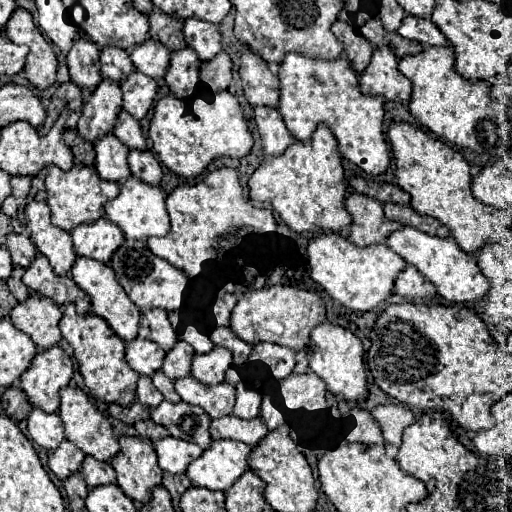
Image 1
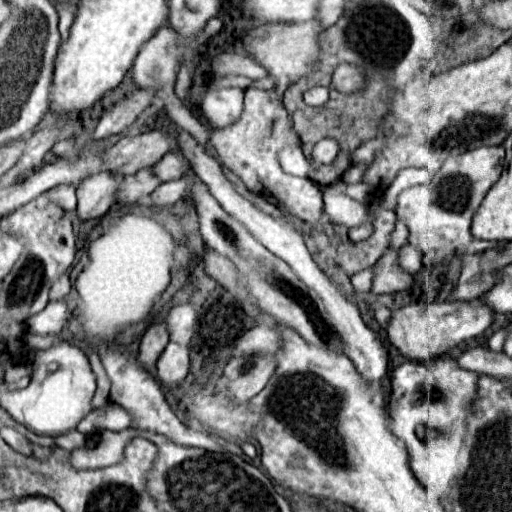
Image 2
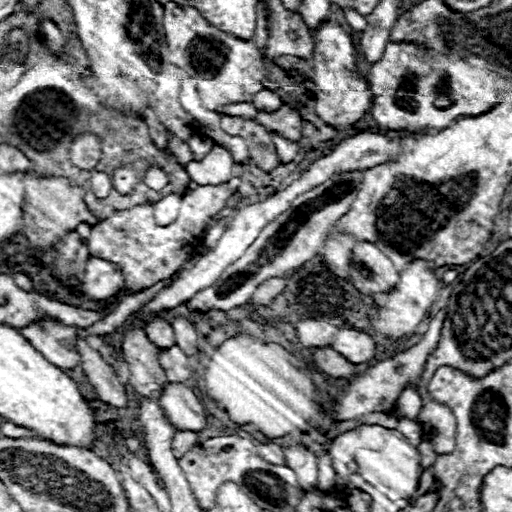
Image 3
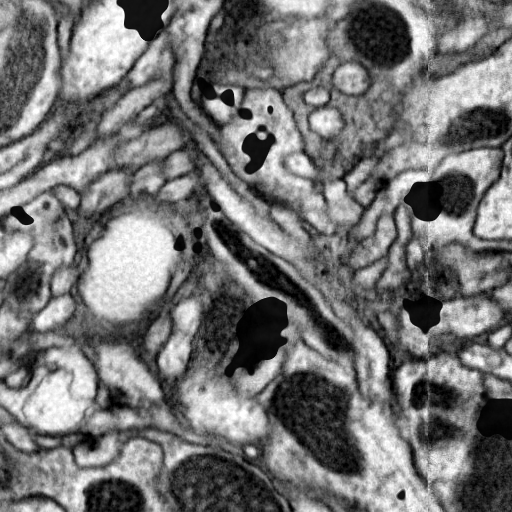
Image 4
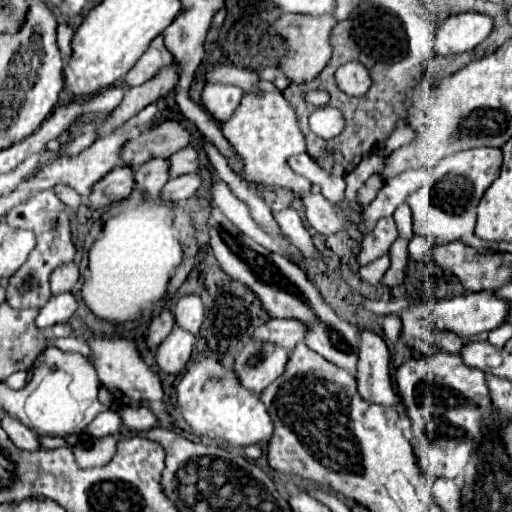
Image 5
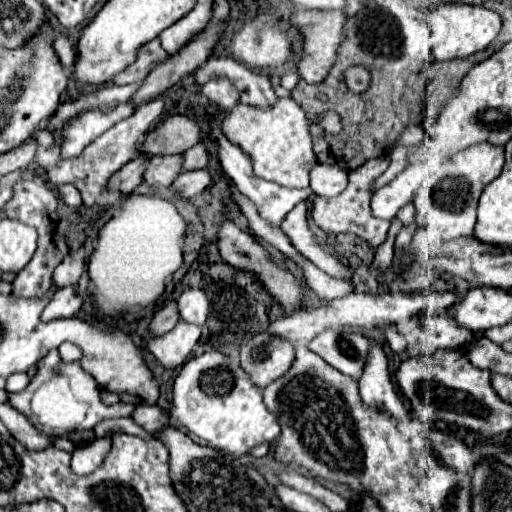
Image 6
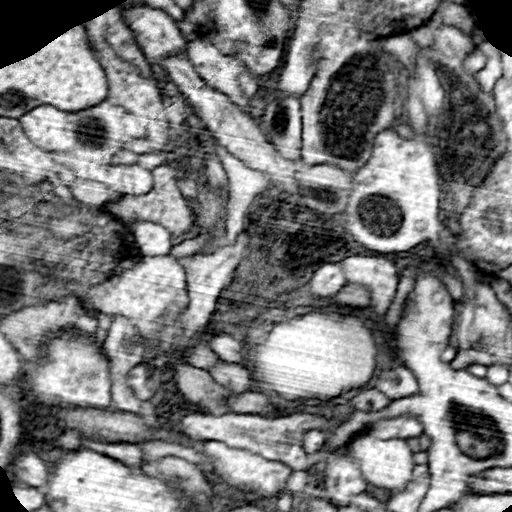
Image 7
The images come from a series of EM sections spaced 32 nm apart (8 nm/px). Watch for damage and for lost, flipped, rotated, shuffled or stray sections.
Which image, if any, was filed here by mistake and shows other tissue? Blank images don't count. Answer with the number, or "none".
1

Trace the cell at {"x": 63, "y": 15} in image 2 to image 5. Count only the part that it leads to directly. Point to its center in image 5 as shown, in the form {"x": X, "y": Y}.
{"x": 65, "y": 32}

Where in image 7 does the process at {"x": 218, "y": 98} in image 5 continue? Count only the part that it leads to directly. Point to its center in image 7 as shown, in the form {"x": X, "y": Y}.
{"x": 136, "y": 377}

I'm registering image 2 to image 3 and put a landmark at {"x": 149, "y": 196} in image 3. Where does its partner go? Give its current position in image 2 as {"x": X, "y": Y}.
{"x": 308, "y": 145}

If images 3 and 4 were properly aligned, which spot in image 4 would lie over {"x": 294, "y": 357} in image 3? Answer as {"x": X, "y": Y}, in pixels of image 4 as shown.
{"x": 158, "y": 301}

